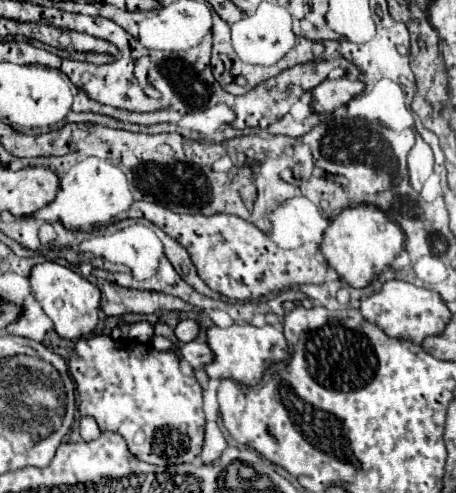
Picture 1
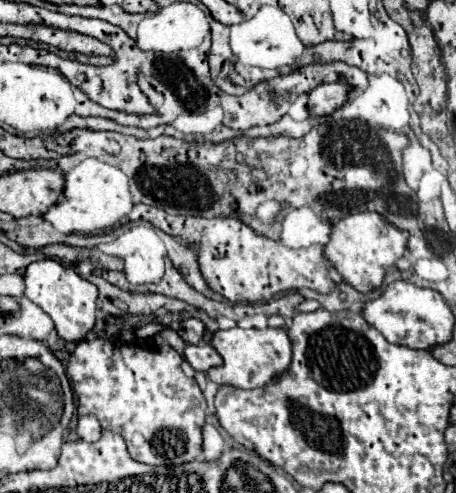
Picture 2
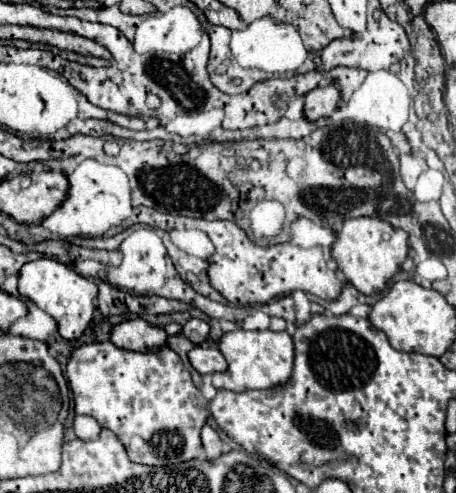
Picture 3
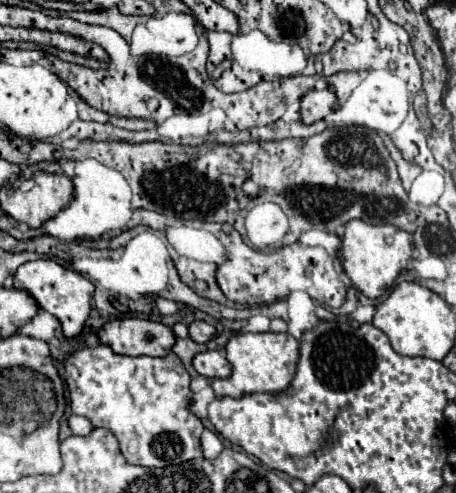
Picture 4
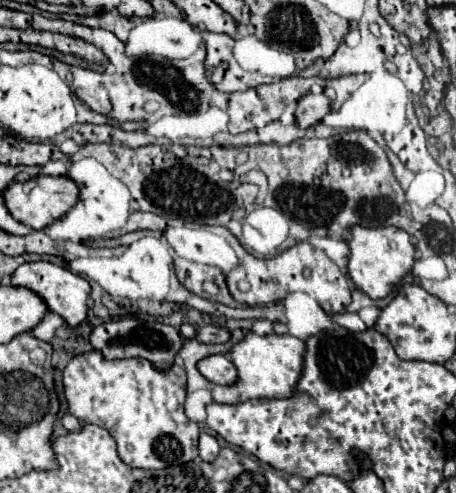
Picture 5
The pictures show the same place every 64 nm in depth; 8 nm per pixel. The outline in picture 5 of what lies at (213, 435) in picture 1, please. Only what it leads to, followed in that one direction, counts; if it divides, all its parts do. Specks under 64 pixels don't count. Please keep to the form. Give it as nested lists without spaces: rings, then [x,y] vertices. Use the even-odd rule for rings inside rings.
[[[200,434],[200,458],[212,462],[220,452],[220,444],[212,434]]]

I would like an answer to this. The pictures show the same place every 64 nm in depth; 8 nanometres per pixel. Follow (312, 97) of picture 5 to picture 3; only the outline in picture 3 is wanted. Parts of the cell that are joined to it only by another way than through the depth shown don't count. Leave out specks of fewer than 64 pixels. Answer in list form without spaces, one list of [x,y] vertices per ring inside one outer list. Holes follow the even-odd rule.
[[[324,86],[324,88],[314,88],[312,92],[306,94],[306,104],[304,104],[304,114],[308,120],[318,120],[318,118],[324,118],[324,116],[330,116],[338,102],[340,102],[342,94],[336,86]]]

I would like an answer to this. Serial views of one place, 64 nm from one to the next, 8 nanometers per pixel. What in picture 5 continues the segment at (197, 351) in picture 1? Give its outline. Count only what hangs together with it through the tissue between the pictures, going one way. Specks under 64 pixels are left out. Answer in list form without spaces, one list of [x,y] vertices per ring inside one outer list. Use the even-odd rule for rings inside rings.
[[[212,354],[198,362],[198,372],[214,384],[232,384],[236,380],[236,368],[224,354]]]

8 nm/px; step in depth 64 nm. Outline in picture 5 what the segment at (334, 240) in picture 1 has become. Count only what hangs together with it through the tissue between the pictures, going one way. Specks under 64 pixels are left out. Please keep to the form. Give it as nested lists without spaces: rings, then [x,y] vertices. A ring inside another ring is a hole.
[[[354,224],[350,228],[350,260],[348,260],[348,276],[356,284],[358,290],[368,294],[372,300],[384,298],[392,292],[392,288],[400,282],[400,278],[412,268],[414,264],[414,246],[410,242],[410,236],[396,228],[396,226],[378,226],[378,228],[366,228]]]

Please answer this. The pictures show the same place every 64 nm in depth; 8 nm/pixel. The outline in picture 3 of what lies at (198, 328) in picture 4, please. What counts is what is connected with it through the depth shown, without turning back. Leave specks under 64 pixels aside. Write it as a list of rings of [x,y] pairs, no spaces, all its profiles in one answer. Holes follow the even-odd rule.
[[[192,318],[182,326],[182,334],[194,344],[202,344],[208,336],[208,330],[210,330],[210,326],[204,320],[198,320],[198,318]]]

